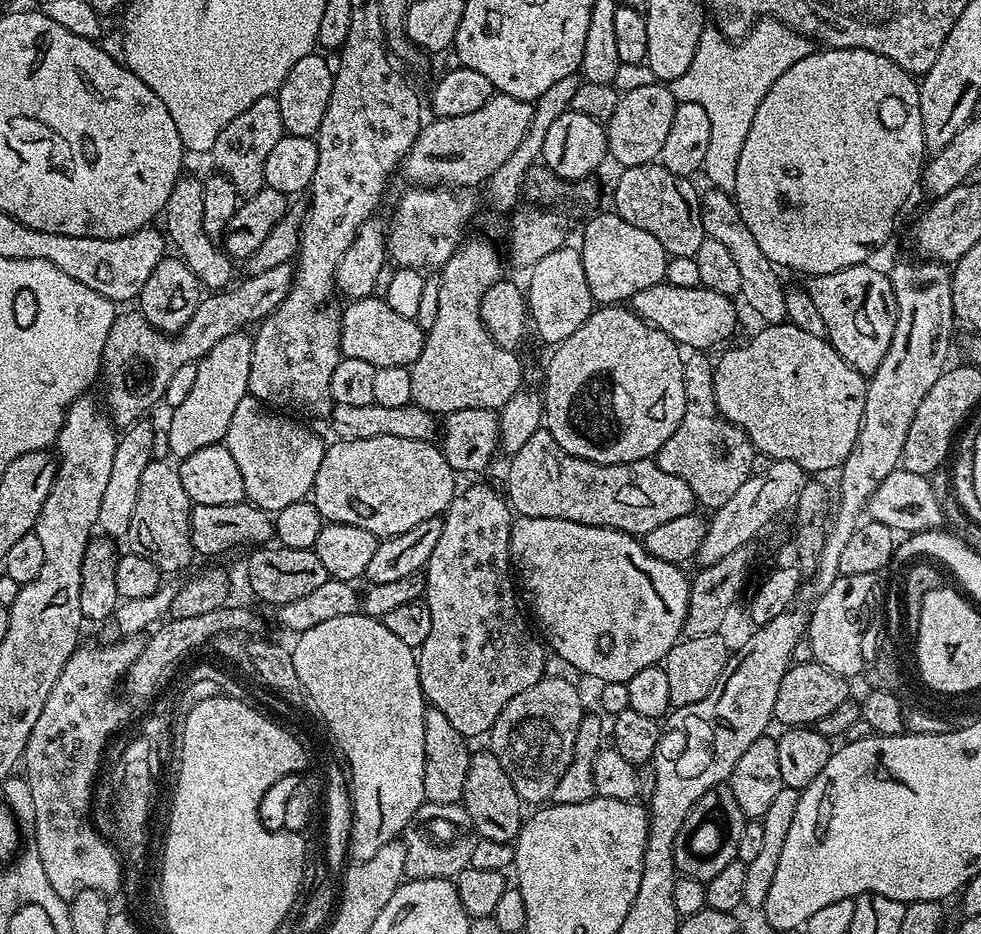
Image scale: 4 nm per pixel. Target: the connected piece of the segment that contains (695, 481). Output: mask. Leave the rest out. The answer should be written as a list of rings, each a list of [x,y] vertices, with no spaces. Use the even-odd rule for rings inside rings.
[[[692,350],[683,357],[682,386],[686,386],[686,410],[678,430],[666,438],[655,454],[656,465],[674,478],[682,478],[702,509],[715,510],[752,475],[750,462],[758,455],[750,438],[736,424],[731,424],[714,402],[714,360],[707,351]]]

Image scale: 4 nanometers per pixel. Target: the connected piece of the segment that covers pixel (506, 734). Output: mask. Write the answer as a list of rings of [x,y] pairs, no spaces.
[[[545,676],[538,681],[530,690],[522,690],[498,714],[492,731],[487,733],[490,751],[502,762],[502,770],[510,774],[510,782],[514,782],[514,790],[518,790],[521,801],[525,805],[540,806],[551,801],[554,794],[554,786],[558,786],[558,778],[566,774],[566,766],[570,766],[570,758],[574,750],[574,742],[582,735],[580,728],[584,724],[584,700],[580,697],[581,689],[570,682],[562,682],[562,678],[550,678]]]

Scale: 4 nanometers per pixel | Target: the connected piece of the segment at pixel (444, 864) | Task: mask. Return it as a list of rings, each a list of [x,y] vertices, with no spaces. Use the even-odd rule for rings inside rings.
[[[423,803],[416,812],[414,823],[407,824],[402,833],[402,839],[406,846],[406,870],[405,877],[410,880],[425,880],[426,878],[442,878],[447,880],[470,865],[470,854],[474,854],[476,840],[471,835],[452,836],[448,831],[457,828],[460,832],[468,832],[471,829],[470,814],[466,814],[463,803],[458,804],[430,804]],[[433,824],[437,828],[436,836],[428,827]]]

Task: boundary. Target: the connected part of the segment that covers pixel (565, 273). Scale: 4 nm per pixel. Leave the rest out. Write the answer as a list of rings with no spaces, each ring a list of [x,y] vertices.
[[[565,246],[546,254],[527,273],[526,295],[530,324],[548,346],[561,344],[594,310],[594,301],[590,294],[590,282],[586,282],[586,270],[582,266],[579,247]]]

